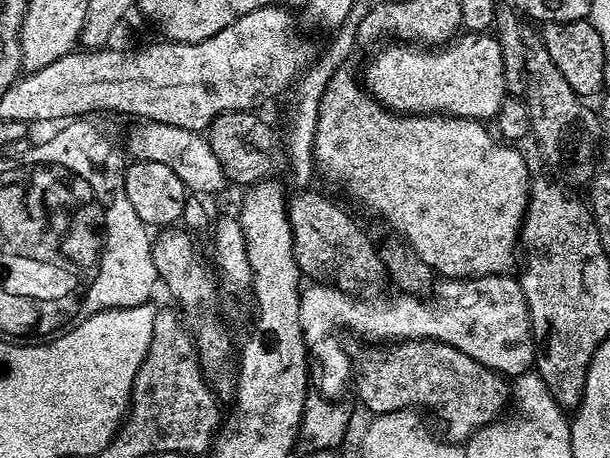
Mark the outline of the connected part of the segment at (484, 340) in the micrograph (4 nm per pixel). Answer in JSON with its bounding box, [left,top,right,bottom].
[300,275,537,379]

